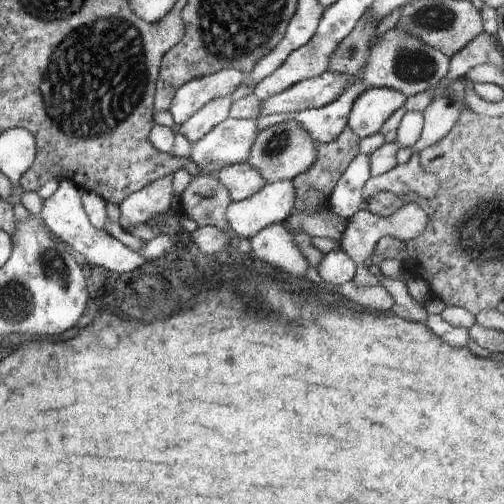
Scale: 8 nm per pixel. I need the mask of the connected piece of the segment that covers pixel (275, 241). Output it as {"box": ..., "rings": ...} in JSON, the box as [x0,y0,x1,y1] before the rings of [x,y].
{"box":[247,223,310,279],"rings":[[[283,223],[269,225],[247,240],[251,252],[256,254],[256,264],[270,264],[292,279],[297,279],[297,276],[306,277],[310,264]]]}

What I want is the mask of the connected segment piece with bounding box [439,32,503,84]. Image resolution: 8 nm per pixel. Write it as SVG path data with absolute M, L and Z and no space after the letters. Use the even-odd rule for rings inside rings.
M485 32L474 38L472 43L450 60L449 72L439 84L448 84L450 80L456 81L460 76L466 77L477 65L490 64L498 69L502 69L503 66L500 49L495 45L493 38Z

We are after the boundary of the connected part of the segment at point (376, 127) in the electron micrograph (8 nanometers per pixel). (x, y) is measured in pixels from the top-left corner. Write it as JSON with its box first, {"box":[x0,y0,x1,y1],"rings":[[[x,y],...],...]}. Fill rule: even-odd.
{"box":[348,88,407,140],"rings":[[[372,88],[354,102],[348,127],[360,140],[380,133],[386,120],[404,106],[407,97],[396,90]]]}

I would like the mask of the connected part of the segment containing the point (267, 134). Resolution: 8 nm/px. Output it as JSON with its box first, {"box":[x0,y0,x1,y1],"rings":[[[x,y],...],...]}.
{"box":[248,118,317,183],"rings":[[[288,118],[285,122],[274,124],[257,134],[248,163],[260,172],[266,183],[296,179],[316,163],[317,144],[297,121]]]}

